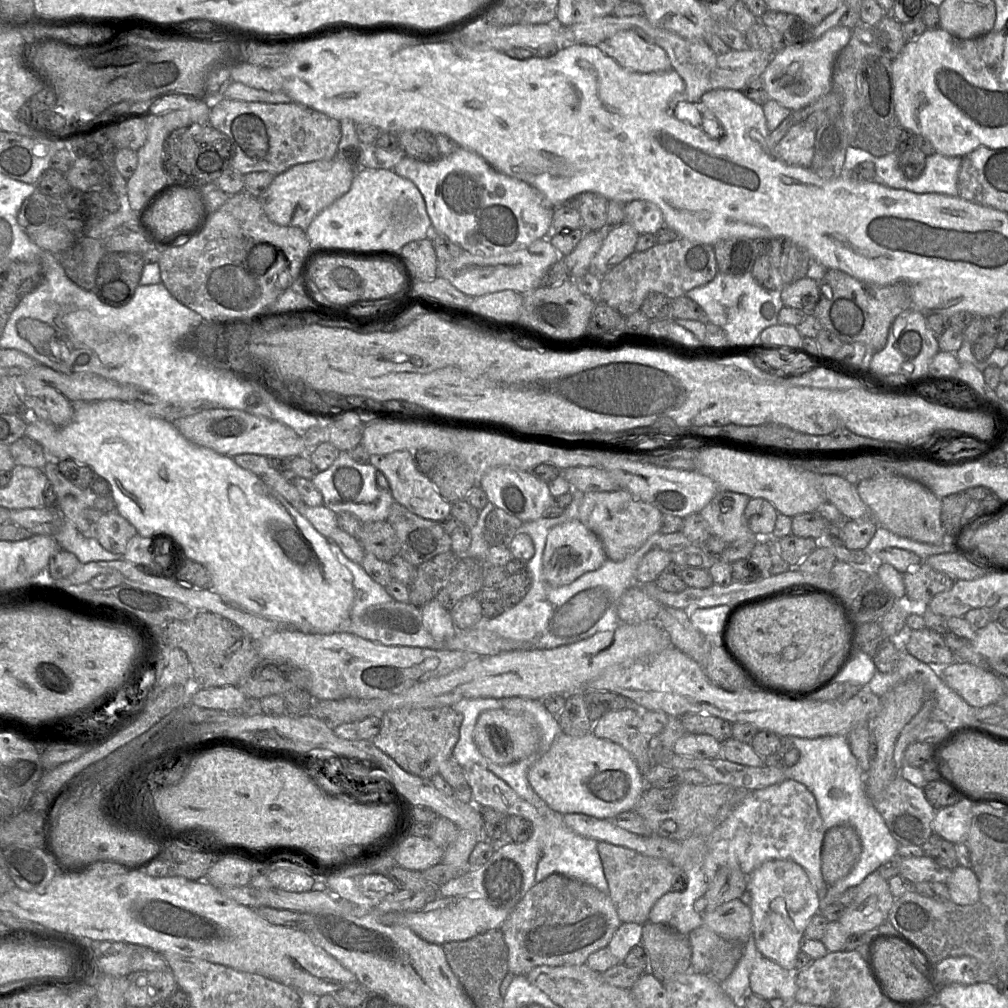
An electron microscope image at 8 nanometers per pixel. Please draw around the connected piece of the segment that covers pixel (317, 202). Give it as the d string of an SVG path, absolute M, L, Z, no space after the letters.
M337 158L301 163L275 175L271 185L258 199L275 224L306 230L320 212L349 191L355 175L348 163Z

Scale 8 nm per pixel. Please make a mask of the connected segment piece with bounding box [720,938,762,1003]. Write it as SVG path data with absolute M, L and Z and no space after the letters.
M750 938L744 944L744 954L732 974L723 982L723 991L734 1001L740 1003L749 991L749 975L752 964L757 956L762 956L757 951L755 943Z

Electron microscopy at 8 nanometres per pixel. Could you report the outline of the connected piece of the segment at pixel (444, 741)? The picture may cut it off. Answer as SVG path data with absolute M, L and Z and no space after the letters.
M452 706L431 709L402 708L386 712L381 721L380 732L372 739L373 744L405 771L431 779L439 773L441 765L452 758L460 736L462 716Z

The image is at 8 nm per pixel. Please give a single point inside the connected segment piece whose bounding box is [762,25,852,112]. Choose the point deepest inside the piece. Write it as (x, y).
(798, 75)

